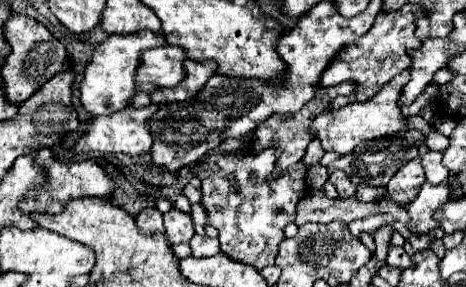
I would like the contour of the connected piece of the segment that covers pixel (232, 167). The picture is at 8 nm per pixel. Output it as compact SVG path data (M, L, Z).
M244 135L240 139L224 141L222 147L216 147L216 151L208 153L200 163L196 163L194 173L202 181L202 201L200 201L200 205L206 211L208 225L212 225L218 231L220 251L234 261L252 265L256 269L264 269L268 265L274 265L278 245L284 239L282 231L296 217L296 203L308 191L306 181L304 181L306 179L306 165L302 165L302 161L298 161L294 167L290 167L290 171L282 173L280 177L266 179L268 175L272 175L272 163L276 163L276 151L262 151L260 155L244 155L244 159L232 159L232 155L224 155L224 153L232 151L232 147L240 147L240 143L244 139L248 139L248 135Z

